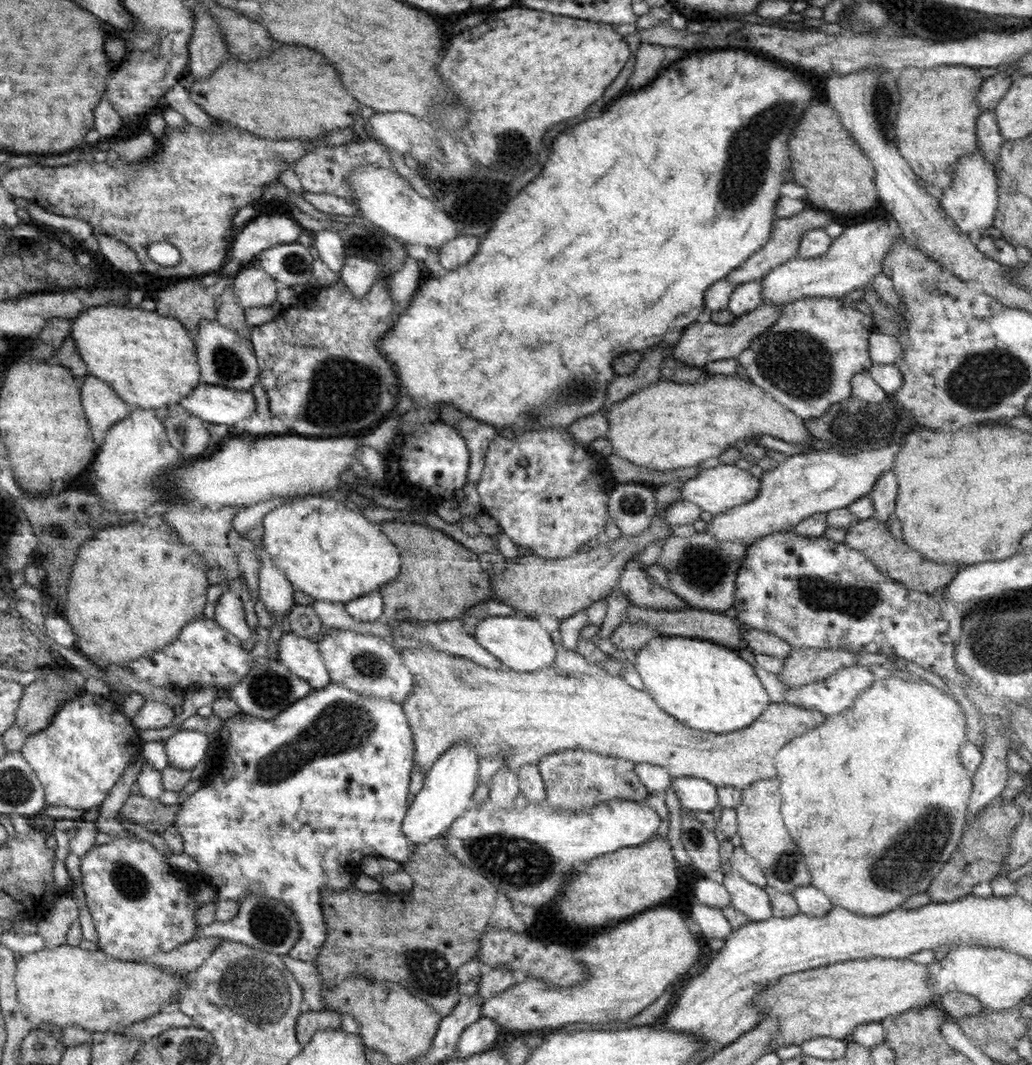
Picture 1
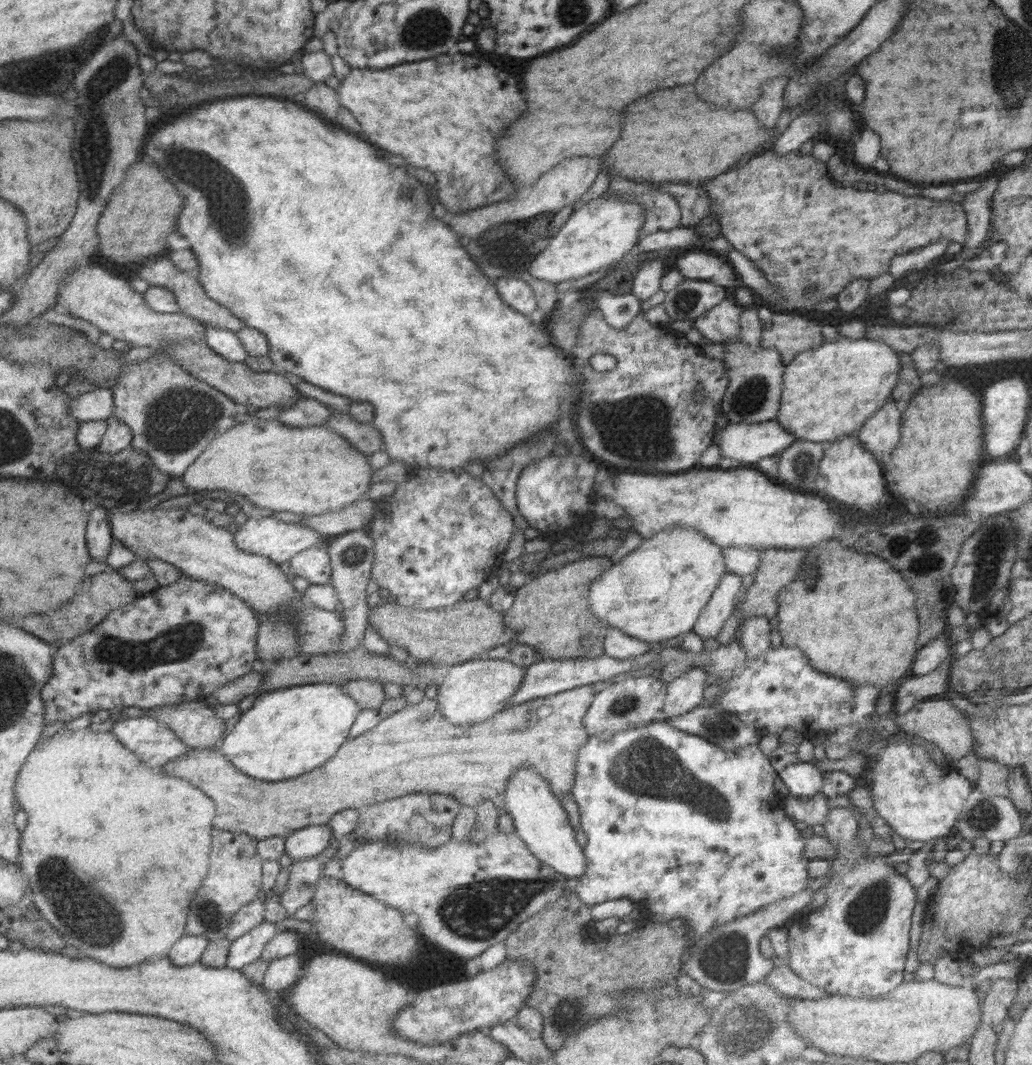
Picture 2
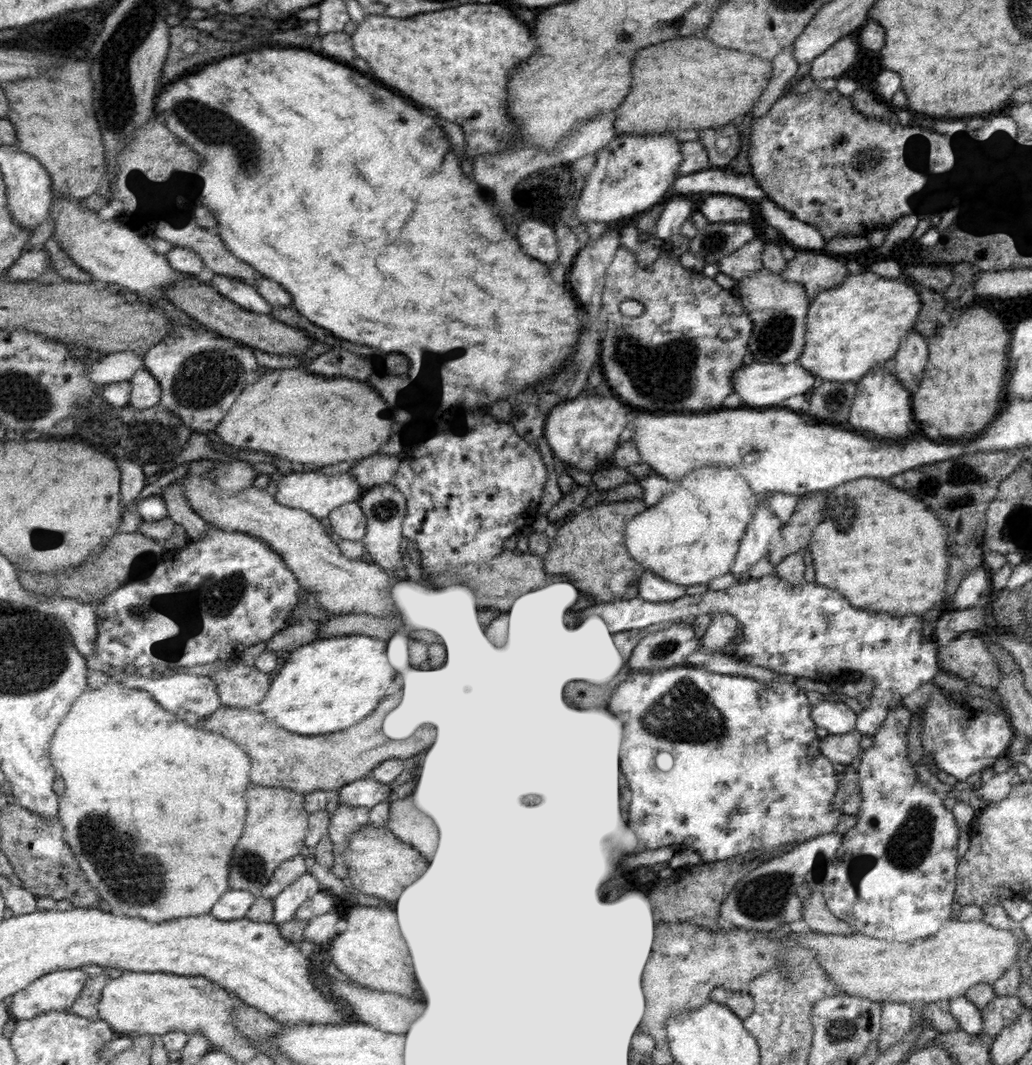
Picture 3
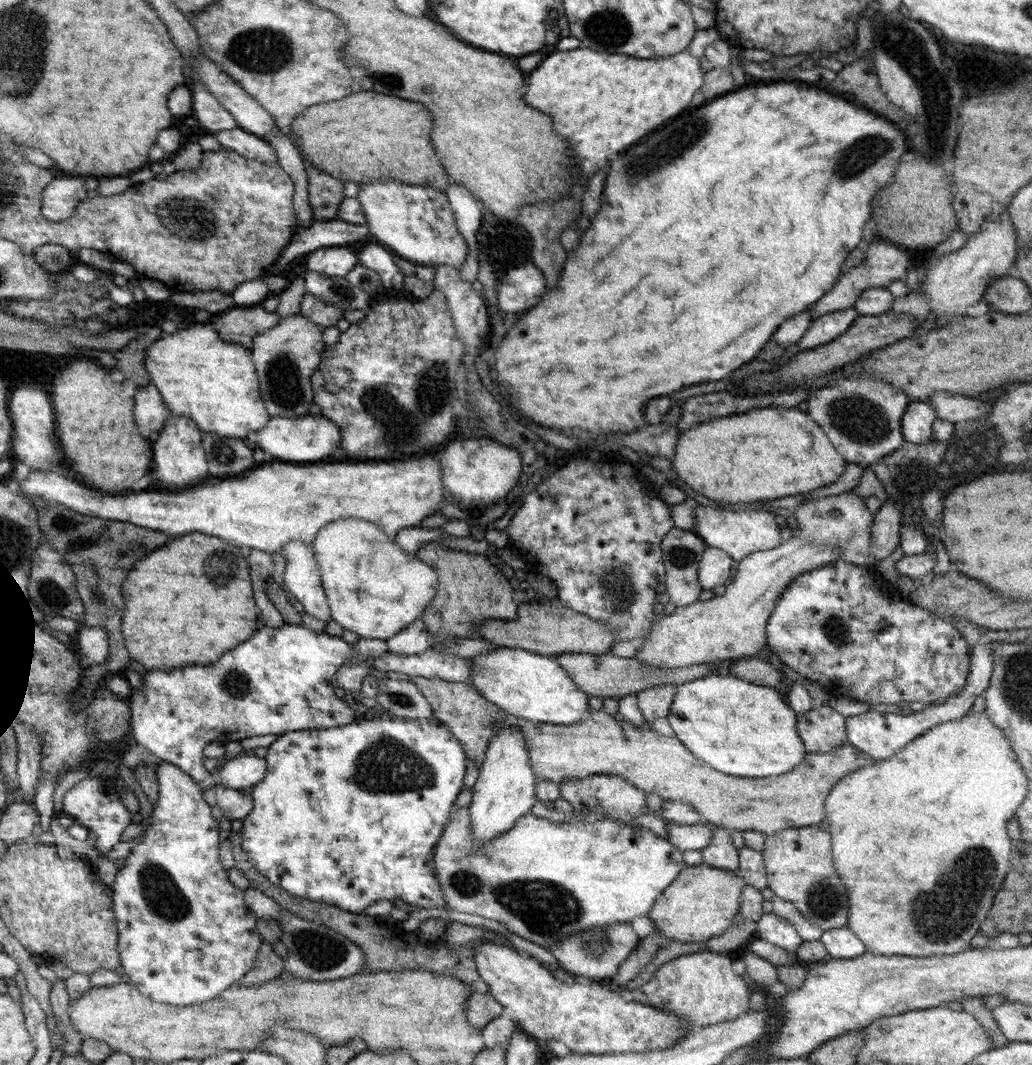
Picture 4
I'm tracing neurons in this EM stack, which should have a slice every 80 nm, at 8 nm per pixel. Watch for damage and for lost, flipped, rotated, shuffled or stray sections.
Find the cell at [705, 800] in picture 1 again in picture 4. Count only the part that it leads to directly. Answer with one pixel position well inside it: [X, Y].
[686, 838]

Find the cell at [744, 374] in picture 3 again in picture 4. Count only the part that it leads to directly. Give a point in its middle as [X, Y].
[313, 438]

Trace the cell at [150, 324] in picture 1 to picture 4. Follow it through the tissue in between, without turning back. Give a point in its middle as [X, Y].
[200, 375]

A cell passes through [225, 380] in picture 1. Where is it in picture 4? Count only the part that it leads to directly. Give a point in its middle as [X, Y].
[289, 354]

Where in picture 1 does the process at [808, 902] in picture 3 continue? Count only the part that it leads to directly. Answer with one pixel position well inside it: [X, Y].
[191, 956]

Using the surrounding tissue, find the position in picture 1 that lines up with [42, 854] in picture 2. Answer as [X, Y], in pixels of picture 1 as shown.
[951, 795]

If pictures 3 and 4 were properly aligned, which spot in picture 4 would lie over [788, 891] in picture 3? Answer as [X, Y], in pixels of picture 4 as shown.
[287, 948]

